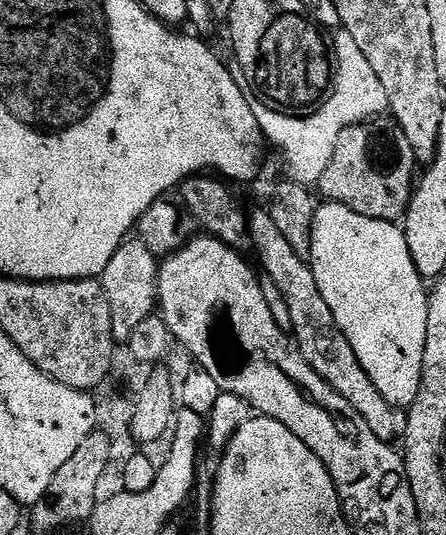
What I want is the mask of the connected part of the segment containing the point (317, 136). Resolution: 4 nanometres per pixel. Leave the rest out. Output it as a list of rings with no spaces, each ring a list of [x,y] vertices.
[[[339,29],[334,32],[333,39],[333,86],[322,107],[313,115],[304,119],[291,119],[272,111],[266,103],[257,97],[251,99],[251,108],[257,117],[260,132],[275,147],[283,150],[283,159],[287,162],[286,178],[295,183],[306,185],[318,184],[319,178],[329,169],[329,161],[333,161],[333,149],[337,145],[337,137],[345,128],[355,123],[365,123],[382,116],[388,110],[385,88],[377,81],[377,73],[373,73],[373,65],[365,61],[365,53],[357,46],[357,41],[348,31]]]

